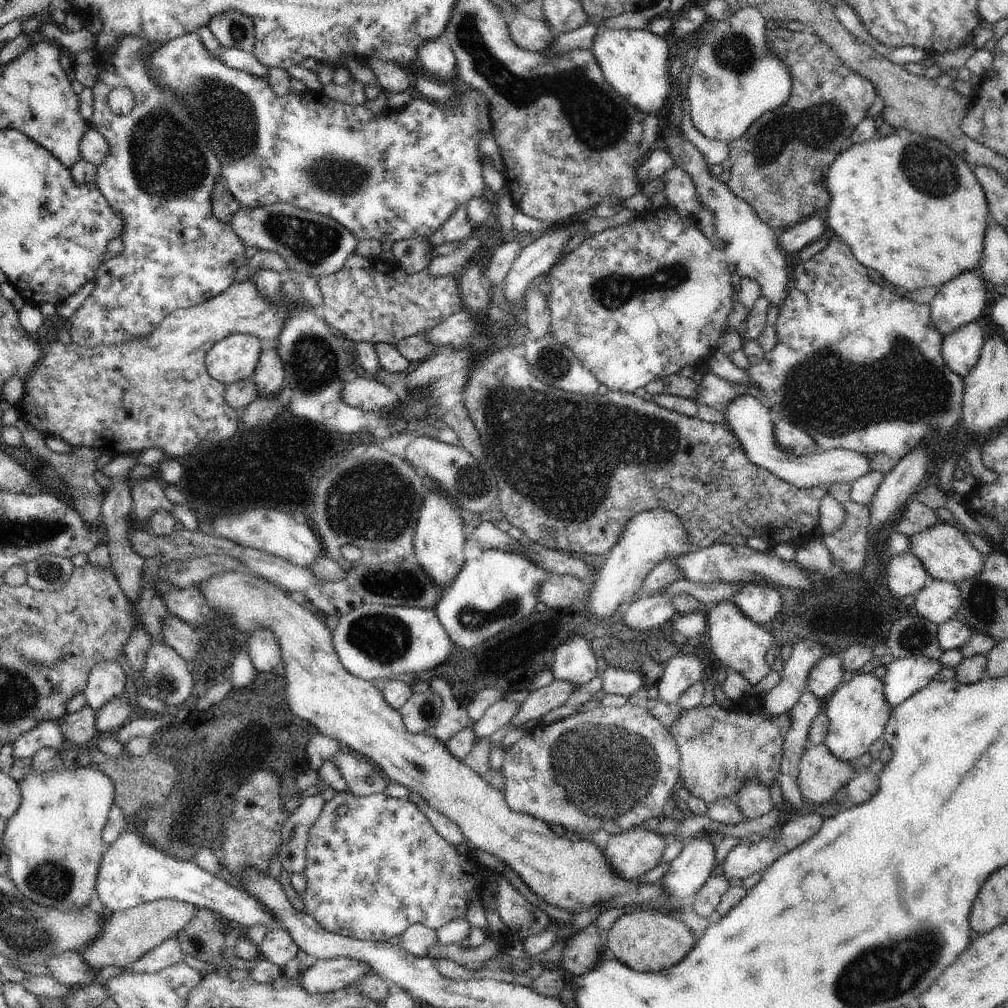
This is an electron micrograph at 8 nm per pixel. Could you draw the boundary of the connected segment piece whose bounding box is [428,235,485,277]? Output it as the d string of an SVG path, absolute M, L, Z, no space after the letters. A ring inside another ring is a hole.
M481 235L478 238L463 242L452 254L436 257L428 266L431 275L433 277L444 275L459 276L460 270L464 265L474 258L474 252L476 252L476 249L480 246L480 240L484 237L485 235Z

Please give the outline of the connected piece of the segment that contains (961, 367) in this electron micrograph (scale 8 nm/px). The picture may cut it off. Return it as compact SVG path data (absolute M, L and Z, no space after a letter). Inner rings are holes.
M973 320L943 337L943 359L952 372L963 378L974 368L984 344L984 334L984 328Z

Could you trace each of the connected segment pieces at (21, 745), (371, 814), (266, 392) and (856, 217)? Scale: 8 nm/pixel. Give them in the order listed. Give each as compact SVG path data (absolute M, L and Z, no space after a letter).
M48 719L39 722L34 728L23 732L13 742L13 758L32 758L44 747L54 747L60 750L63 740L63 730L58 720Z
M349 790L343 793L336 793L330 801L325 802L318 820L310 828L305 852L306 862L304 870L301 872L305 880L305 889L300 894L305 906L303 912L311 916L324 930L356 940L388 943L392 938L400 936L415 922L421 922L425 927L438 932L439 928L451 923L453 920L465 919L466 912L468 912L468 904L474 902L474 900L483 900L481 895L484 893L484 890L490 890L490 892L495 893L492 899L483 900L485 910L491 903L497 902L496 892L499 886L498 873L492 872L492 870L480 865L472 856L467 855L460 846L446 842L442 836L434 832L430 822L423 815L423 812L406 797L391 797L385 792L376 793L367 797L354 796Z
M265 343L253 377L259 386L259 395L278 397L282 394L285 370L276 344Z
M898 131L891 135L876 136L861 143L856 143L849 149L843 150L834 159L834 162L829 166L829 170L821 178L821 186L829 194L829 204L823 214L826 227L850 247L852 254L860 264L863 264L866 268L878 270L894 286L903 286L909 291L918 290L918 288L930 288L930 286L940 288L961 272L980 269L985 228L992 221L987 198L969 163L959 154L956 154L945 142L912 131Z

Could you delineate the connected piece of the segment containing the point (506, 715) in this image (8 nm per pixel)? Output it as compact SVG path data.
M505 698L492 704L479 719L474 722L478 738L487 737L508 725L520 710L521 704Z

